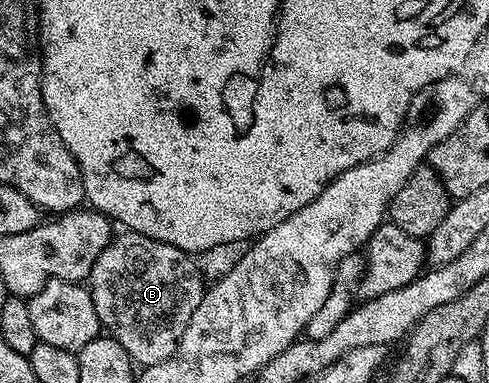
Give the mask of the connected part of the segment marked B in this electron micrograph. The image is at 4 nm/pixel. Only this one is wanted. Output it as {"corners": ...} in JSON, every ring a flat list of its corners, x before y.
{"corners":[[128,230,114,235,103,254,95,258,95,266,91,266,87,281,95,302,95,314,99,314,102,329,121,343,134,365,148,366,171,358,179,338,183,338,183,330,187,330,187,322,191,322,191,314,195,314,195,306,199,306,207,287,206,281,201,281,201,272,193,260,196,259,190,253,167,242]]}

